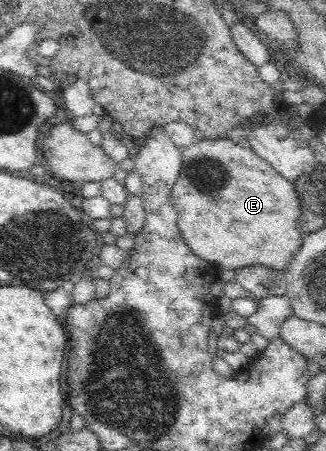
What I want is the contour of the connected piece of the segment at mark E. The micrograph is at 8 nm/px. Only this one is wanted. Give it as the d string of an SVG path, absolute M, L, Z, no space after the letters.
M201 137L198 143L192 143L186 147L180 147L182 152L182 167L178 176L178 180L171 192L171 204L177 213L177 224L186 242L186 245L194 254L200 258L212 263L215 269L242 269L242 267L254 267L254 265L265 265L274 271L284 274L286 267L290 265L290 259L294 257L294 253L302 247L302 233L297 226L298 218L301 214L301 203L296 193L295 183L289 181L279 175L267 162L259 155L256 155L250 147L241 143L235 143L230 138L206 139Z

